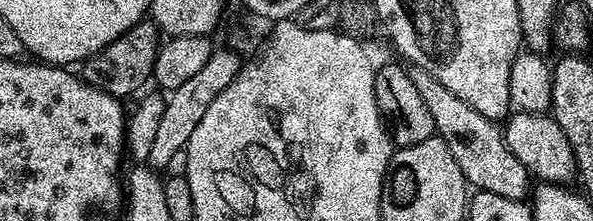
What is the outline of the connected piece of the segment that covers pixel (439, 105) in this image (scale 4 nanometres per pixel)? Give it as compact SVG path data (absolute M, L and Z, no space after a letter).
M407 63L405 69L408 78L416 82L416 90L420 98L424 98L428 114L432 114L435 133L448 142L448 150L452 150L452 158L456 158L467 185L480 192L500 194L503 198L525 199L532 186L532 177L520 158L508 150L499 125L468 106L464 98L456 98L456 94L452 94L444 82L436 82L436 78L432 78L424 66Z

